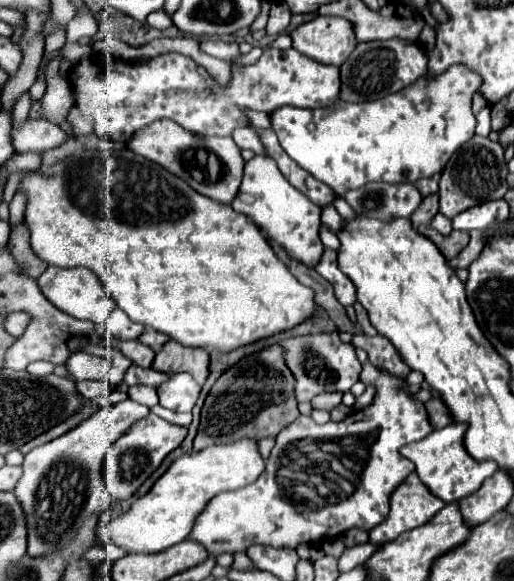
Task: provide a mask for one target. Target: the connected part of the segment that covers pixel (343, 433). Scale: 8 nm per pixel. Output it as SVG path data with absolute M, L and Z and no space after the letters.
M371 363L363 365L361 381L375 385L379 401L369 407L349 413L339 423L317 425L309 415L299 415L275 437L275 447L267 459L265 471L259 479L243 489L227 491L215 495L205 509L197 515L193 529L187 539L199 543L209 555L217 557L221 553L247 551L251 545L271 545L271 547L291 547L295 549L301 541L313 545L331 535L337 537L351 527L361 527L365 531L381 523L389 513L389 495L395 487L415 469L413 463L399 455L399 449L407 443L427 437L433 429L425 415L423 403L411 399L405 391L405 381L389 375L387 371L377 371Z

